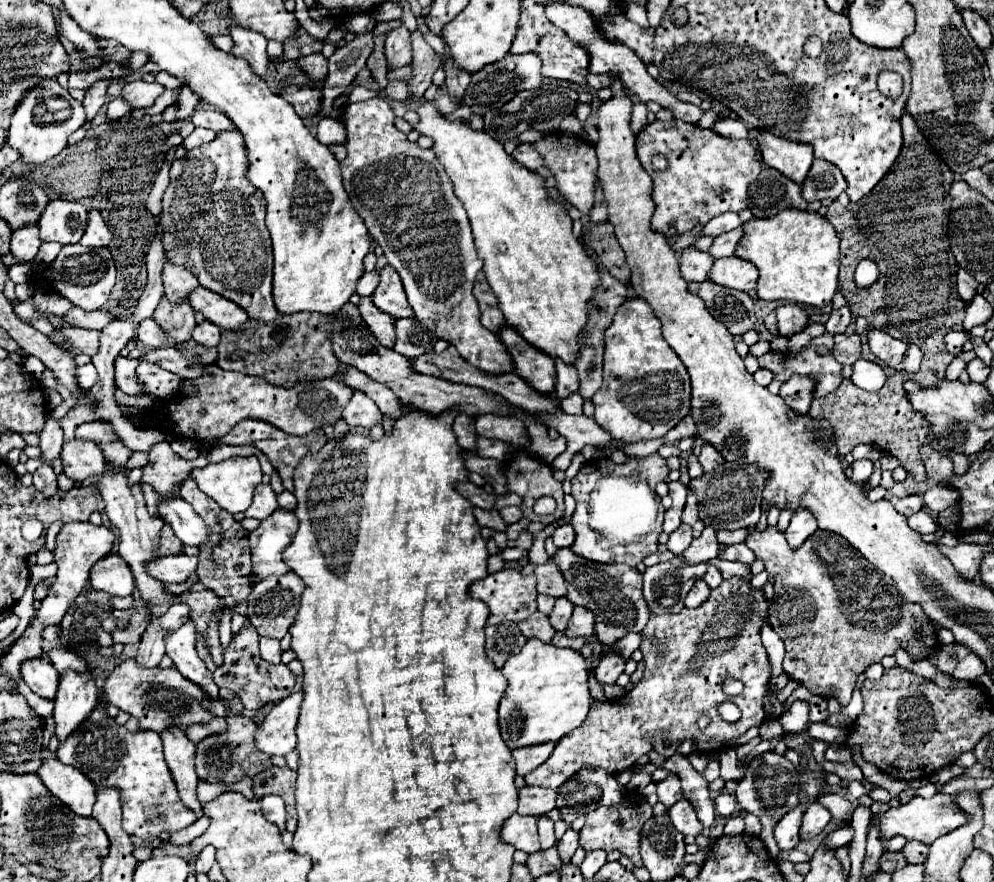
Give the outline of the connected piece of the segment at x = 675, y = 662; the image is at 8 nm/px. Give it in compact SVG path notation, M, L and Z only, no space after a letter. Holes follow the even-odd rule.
M732 577L712 589L708 601L702 603L702 607L684 607L678 613L680 625L692 625L692 621L710 621L714 623L714 631L718 631L718 623L740 623L738 635L700 641L692 649L694 653L680 651L676 641L674 651L666 655L662 663L652 661L652 655L644 655L642 681L620 699L594 701L582 727L576 727L570 731L570 735L564 735L556 743L550 759L524 777L526 785L556 789L566 783L570 775L582 771L582 767L590 767L590 771L598 767L610 771L610 775L618 775L620 771L636 765L640 757L648 755L654 749L654 737L662 737L662 741L668 745L692 739L696 749L702 755L710 757L720 753L720 749L724 749L734 739L742 737L748 729L760 727L766 721L762 699L770 683L770 663L760 641L760 627L768 619L768 609L758 609L758 601L766 601L762 589L752 589L750 581L744 577ZM726 677L734 677L744 683L740 697L726 697L722 693L722 681ZM722 701L732 701L738 705L742 711L740 721L728 723L718 715L718 705ZM702 711L712 719L706 731L696 727L696 717Z

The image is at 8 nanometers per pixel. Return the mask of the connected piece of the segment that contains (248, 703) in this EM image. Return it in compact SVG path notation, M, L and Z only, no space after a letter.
M250 625L242 627L232 637L230 645L222 651L224 663L218 665L216 671L212 673L214 675L214 683L218 687L226 687L226 689L234 691L236 695L240 695L242 705L246 709L258 709L258 707L262 707L262 705L266 705L270 701L284 699L286 695L290 695L296 689L296 675L284 663L272 665L272 663L266 663L260 657L258 639L260 639L260 635L254 631L254 627L250 627Z

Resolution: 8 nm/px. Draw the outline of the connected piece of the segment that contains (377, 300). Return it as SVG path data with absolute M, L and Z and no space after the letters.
M386 265L380 271L380 285L372 293L372 301L380 311L392 315L394 319L414 317L414 311L406 299L400 275L390 265Z

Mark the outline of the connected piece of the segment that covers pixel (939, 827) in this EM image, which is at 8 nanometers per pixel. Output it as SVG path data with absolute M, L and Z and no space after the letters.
M940 791L930 799L916 795L906 805L900 805L900 807L890 809L884 815L880 815L880 839L886 841L894 835L904 835L906 839L918 839L924 843L932 843L940 835L946 835L966 823L968 823L968 815L954 803L952 795L946 795Z

